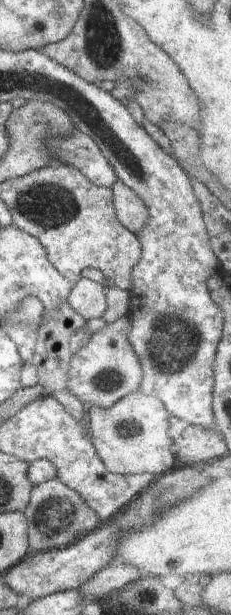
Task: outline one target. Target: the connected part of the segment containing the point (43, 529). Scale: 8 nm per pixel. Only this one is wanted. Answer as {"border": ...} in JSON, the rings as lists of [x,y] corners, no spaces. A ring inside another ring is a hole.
{"border":[[[57,477],[34,485],[29,506],[22,513],[28,522],[28,548],[33,554],[72,545],[85,534],[95,531],[104,524],[82,496],[63,484]]]}

